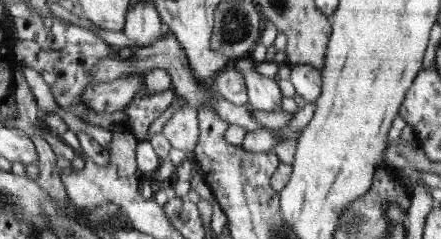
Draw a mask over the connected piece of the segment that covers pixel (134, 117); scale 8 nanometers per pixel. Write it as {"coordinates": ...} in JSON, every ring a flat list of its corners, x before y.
{"coordinates":[[142,83,138,95,123,109,130,120,125,126,121,125,119,130,131,132,137,139,143,137,149,125,173,103,175,94,172,89,167,89,150,95,149,91,146,91,146,83]]}

